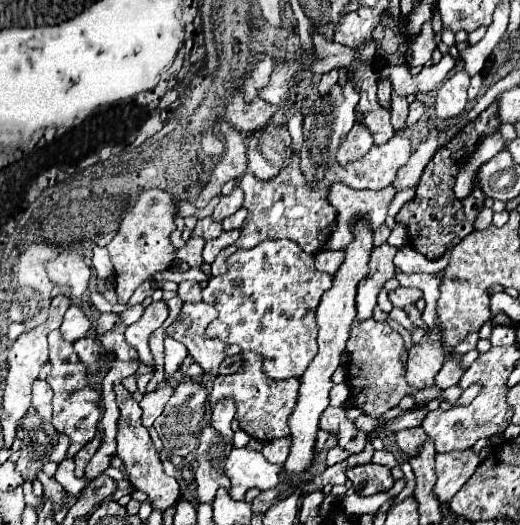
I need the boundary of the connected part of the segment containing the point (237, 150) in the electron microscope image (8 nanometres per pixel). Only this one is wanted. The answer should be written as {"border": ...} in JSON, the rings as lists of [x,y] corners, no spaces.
{"border":[[[217,126],[217,130],[221,130],[225,136],[225,152],[223,152],[219,164],[215,166],[211,180],[199,194],[199,198],[195,202],[197,208],[205,208],[211,202],[211,198],[221,196],[223,184],[229,180],[241,178],[249,168],[247,166],[247,146],[243,142],[241,132],[233,130],[231,126]]]}

